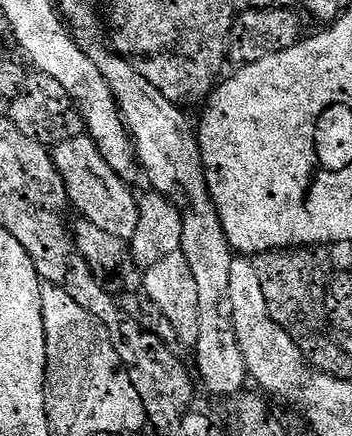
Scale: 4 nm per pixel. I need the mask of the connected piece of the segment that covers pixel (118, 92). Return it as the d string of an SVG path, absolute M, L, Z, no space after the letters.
M104 46L90 47L89 53L101 76L105 76L105 84L109 84L127 129L131 131L142 173L151 181L150 189L168 198L183 215L181 251L192 268L200 297L200 338L193 347L198 381L202 385L204 382L211 394L220 394L223 398L238 395L244 389L242 386L249 382L249 375L237 340L233 300L229 292L233 251L209 192L196 127L183 115L186 113L174 102L165 100L165 96L161 96L161 92L157 92L157 88L153 88L137 68L133 68L133 64L116 54L114 49Z

